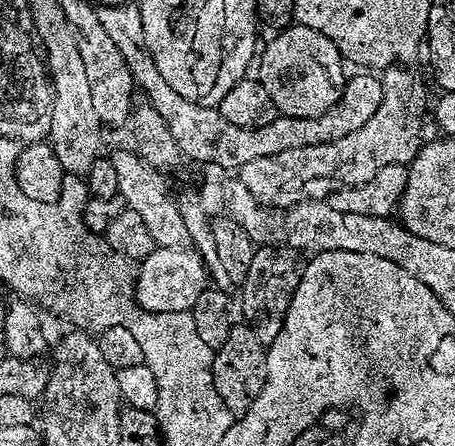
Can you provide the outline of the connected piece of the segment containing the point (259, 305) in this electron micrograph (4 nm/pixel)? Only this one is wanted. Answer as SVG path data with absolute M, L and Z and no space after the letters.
M286 246L256 247L247 261L247 273L243 276L243 316L247 319L244 321L246 327L251 328L265 346L269 346L273 338L281 334L289 302L293 302L293 294L303 277L304 261L296 249Z

